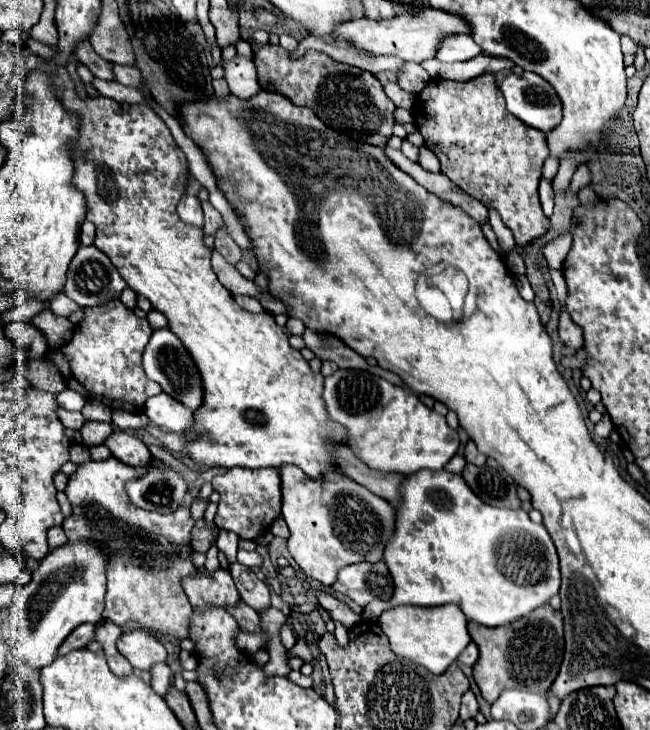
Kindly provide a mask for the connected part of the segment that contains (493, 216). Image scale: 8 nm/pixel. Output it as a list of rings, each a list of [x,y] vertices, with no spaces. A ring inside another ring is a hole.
[[[492,209],[490,211],[490,225],[492,225],[492,229],[494,229],[494,233],[496,233],[496,237],[498,237],[498,243],[500,243],[500,249],[504,251],[504,253],[508,253],[516,243],[514,243],[514,237],[512,237],[512,231],[500,221],[500,217],[498,217],[498,213]]]

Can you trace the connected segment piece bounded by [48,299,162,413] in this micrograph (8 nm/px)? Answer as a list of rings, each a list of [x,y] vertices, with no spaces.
[[[120,299],[84,311],[84,321],[76,327],[72,341],[64,347],[48,351],[48,359],[60,371],[68,389],[78,391],[86,399],[98,399],[110,409],[142,411],[148,397],[158,395],[162,389],[150,381],[142,369],[142,351],[152,335],[146,319],[134,315]]]

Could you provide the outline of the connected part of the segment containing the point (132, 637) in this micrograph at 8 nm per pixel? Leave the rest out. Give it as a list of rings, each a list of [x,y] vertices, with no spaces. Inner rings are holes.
[[[142,629],[124,633],[118,639],[116,647],[136,669],[150,669],[154,663],[166,661],[164,645],[158,639],[154,639],[148,631]]]

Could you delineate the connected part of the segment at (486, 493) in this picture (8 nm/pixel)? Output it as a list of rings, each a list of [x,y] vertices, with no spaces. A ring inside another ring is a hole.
[[[466,465],[462,471],[470,489],[488,505],[520,509],[520,499],[516,495],[516,483],[504,469],[492,469],[488,465],[476,467]]]

